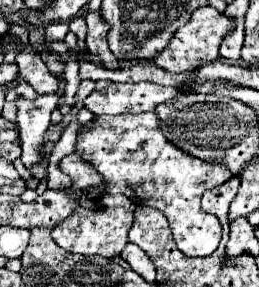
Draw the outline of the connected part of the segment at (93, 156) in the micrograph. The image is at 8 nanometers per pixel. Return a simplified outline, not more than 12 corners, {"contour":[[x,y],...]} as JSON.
{"contour":[[153,112],[95,116],[75,154],[109,194],[161,210],[183,254],[211,256],[201,212],[227,182],[165,140]]}

